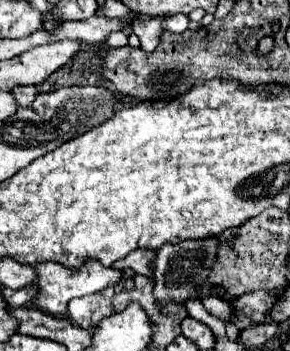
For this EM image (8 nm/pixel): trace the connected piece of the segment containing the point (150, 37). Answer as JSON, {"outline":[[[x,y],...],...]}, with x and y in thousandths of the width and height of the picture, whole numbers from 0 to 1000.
{"outline":[[[528,54],[528,60],[500,60],[500,66],[459,60],[452,83],[486,111],[486,140],[493,145],[528,145],[541,134],[541,123],[548,123],[555,94],[562,94],[555,54]]]}

